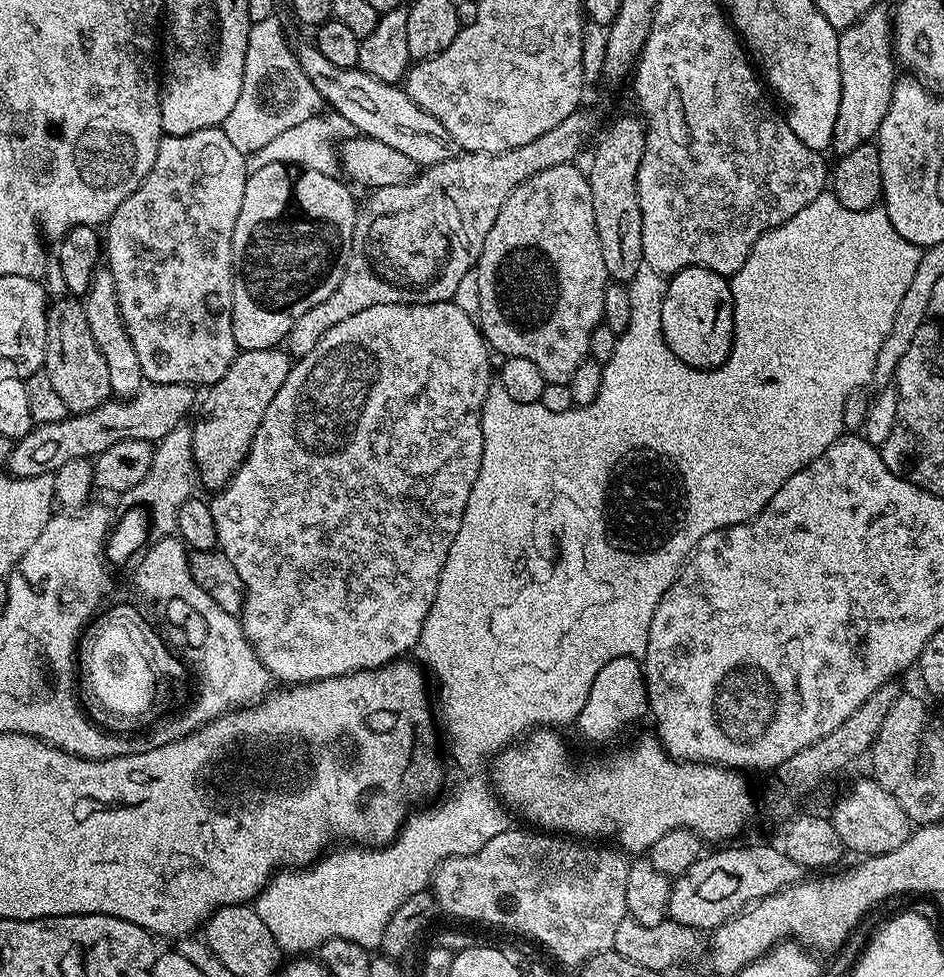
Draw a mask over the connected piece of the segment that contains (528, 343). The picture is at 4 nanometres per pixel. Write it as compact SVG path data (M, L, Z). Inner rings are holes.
M575 163L562 166L550 166L550 170L542 170L542 174L534 174L534 178L526 178L522 186L518 186L506 198L502 210L498 210L498 218L494 218L494 226L490 226L490 234L486 234L486 242L482 246L482 254L476 260L474 269L478 278L478 323L484 333L488 347L493 353L501 352L501 357L517 356L530 358L538 370L542 370L545 381L549 384L567 384L574 378L574 370L589 359L590 334L598 327L604 318L602 298L606 294L606 286L610 282L606 262L602 262L602 242L598 242L598 226L594 222L594 198L590 198L590 182L583 171L576 169Z

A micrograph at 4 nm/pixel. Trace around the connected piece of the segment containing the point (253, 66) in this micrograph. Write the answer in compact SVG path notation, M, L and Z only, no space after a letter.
M273 18L258 22L248 29L246 62L242 74L242 94L234 102L234 110L223 122L223 130L230 143L245 154L269 145L278 134L293 129L298 122L321 111L322 101L314 82L306 78L300 57L288 45L284 28Z

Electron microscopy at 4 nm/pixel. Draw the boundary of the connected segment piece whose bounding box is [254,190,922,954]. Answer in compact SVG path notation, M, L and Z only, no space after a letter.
M825 190L818 198L814 198L814 202L810 202L810 206L798 210L794 218L762 234L762 238L754 242L746 262L742 262L736 275L731 277L734 310L732 349L720 368L695 368L672 353L662 330L666 277L658 270L642 266L638 274L627 281L632 307L630 322L626 330L616 337L614 358L610 358L610 362L604 365L602 390L598 390L598 398L594 398L594 402L573 406L566 410L566 414L553 414L541 404L514 402L514 398L506 394L500 383L493 383L482 406L482 466L478 470L474 490L470 490L470 498L466 498L462 526L458 534L454 534L446 566L442 566L438 594L422 626L418 645L419 663L429 664L433 674L440 679L438 716L444 719L444 728L452 739L452 756L457 766L468 775L464 780L464 789L446 797L441 804L426 809L421 816L409 815L396 839L387 846L340 846L337 852L329 851L311 866L277 872L256 897L254 907L258 918L262 918L270 934L274 934L274 942L278 942L281 953L308 954L311 948L312 951L319 949L320 944L330 938L350 938L350 942L358 942L358 946L363 948L379 949L383 931L391 916L411 895L423 892L431 885L436 868L443 860L450 856L474 854L482 850L490 838L502 834L510 827L509 809L497 797L489 777L485 775L490 761L535 729L552 728L560 726L556 724L575 721L582 706L586 706L586 698L590 698L590 686L594 686L594 678L598 678L598 672L602 666L606 666L606 662L623 656L633 656L643 661L650 634L650 618L654 618L658 602L662 602L670 586L680 577L680 571L696 549L696 543L719 528L730 528L733 524L753 520L767 506L770 498L782 490L787 480L794 478L798 470L814 462L814 458L818 458L835 440L840 439L845 431L843 406L846 398L850 393L867 389L871 385L874 366L878 362L878 350L882 350L882 342L886 342L886 334L890 334L890 326L894 326L894 313L902 303L902 294L906 294L910 287L914 270L918 270L921 251L918 245L911 244L902 238L902 234L898 234L898 230L894 230L894 222L890 222L884 207L846 210L846 206L842 206L842 202L838 202L831 191Z

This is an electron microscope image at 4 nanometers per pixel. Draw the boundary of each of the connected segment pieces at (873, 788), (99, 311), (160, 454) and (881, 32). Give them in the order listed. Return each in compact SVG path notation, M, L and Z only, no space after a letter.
M871 778L854 781L837 798L836 805L830 811L830 819L834 830L838 830L838 838L842 838L845 849L849 853L857 852L857 857L860 858L881 856L890 854L890 850L898 850L914 831L912 821L906 810L898 806L894 794L882 790L880 783Z
M107 266L97 268L87 292L82 297L82 305L98 349L105 356L107 373L110 374L111 395L116 398L131 398L138 394L138 390L144 387L146 381L142 374L142 366L138 366L138 354L134 351L134 342L130 342L130 334L126 334L126 326L118 310L114 274Z
M181 426L170 430L158 442L153 456L153 464L149 473L136 486L121 493L119 500L123 509L144 507L151 520L151 531L157 537L173 535L176 532L176 515L182 506L182 502L193 499L192 492L198 488L198 477L196 475L196 459L192 456L192 429Z
M884 6L869 9L860 20L840 32L838 42L838 70L842 74L842 103L838 106L838 122L834 122L831 151L845 156L854 146L869 143L886 118L898 73L894 59L894 20Z

